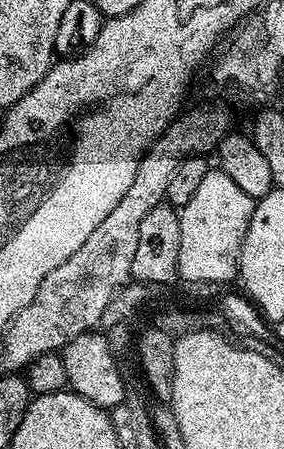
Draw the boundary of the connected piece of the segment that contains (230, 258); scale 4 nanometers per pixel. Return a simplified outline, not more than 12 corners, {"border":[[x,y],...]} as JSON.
{"border":[[207,170],[179,211],[178,275],[239,274],[255,200]]}

